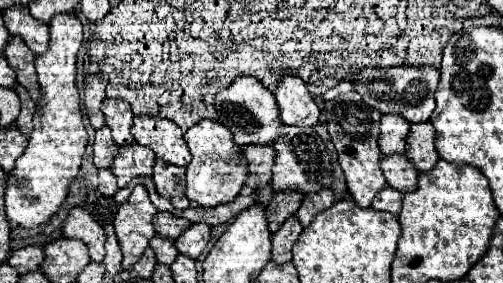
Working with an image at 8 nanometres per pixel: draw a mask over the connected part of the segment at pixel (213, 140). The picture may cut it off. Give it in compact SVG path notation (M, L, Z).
M199 120L185 132L183 138L191 152L191 162L187 164L187 198L205 208L231 202L245 186L247 160L241 148L233 142L229 128L213 120Z

